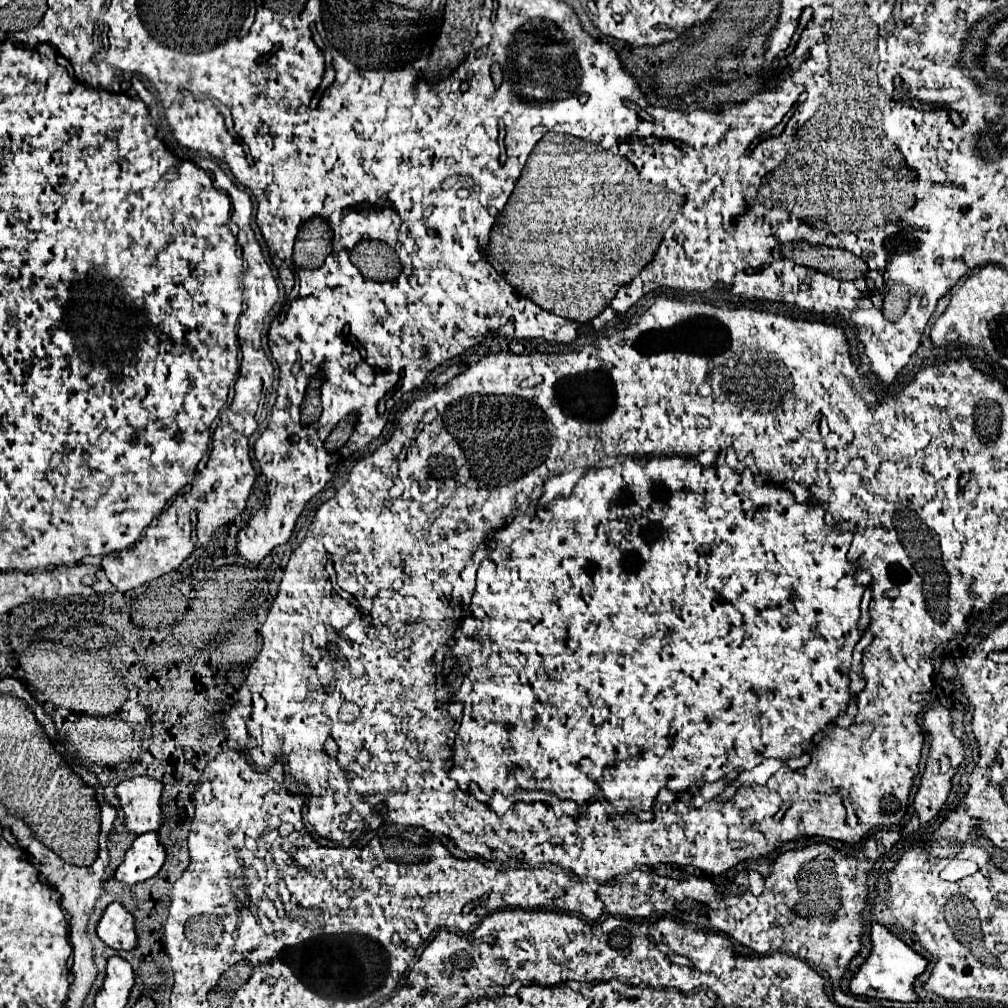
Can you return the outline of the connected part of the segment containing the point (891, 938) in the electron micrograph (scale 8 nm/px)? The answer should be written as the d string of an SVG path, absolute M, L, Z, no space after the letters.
M879 923L871 925L871 941L873 941L871 955L851 979L851 985L849 985L851 993L873 997L873 999L901 1001L901 1003L919 1001L919 995L915 993L913 985L915 985L915 979L925 971L927 959L921 957L915 949L911 949L901 939L897 939L885 925L879 925Z

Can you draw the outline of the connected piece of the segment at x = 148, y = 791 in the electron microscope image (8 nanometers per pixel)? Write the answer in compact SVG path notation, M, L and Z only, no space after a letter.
M133 777L117 785L117 795L123 801L125 825L133 833L147 833L159 829L163 823L161 795L163 783L151 777Z

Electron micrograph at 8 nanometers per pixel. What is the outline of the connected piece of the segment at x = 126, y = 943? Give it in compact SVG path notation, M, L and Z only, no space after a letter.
M111 903L99 921L97 935L117 951L133 951L137 947L135 917L121 903Z

